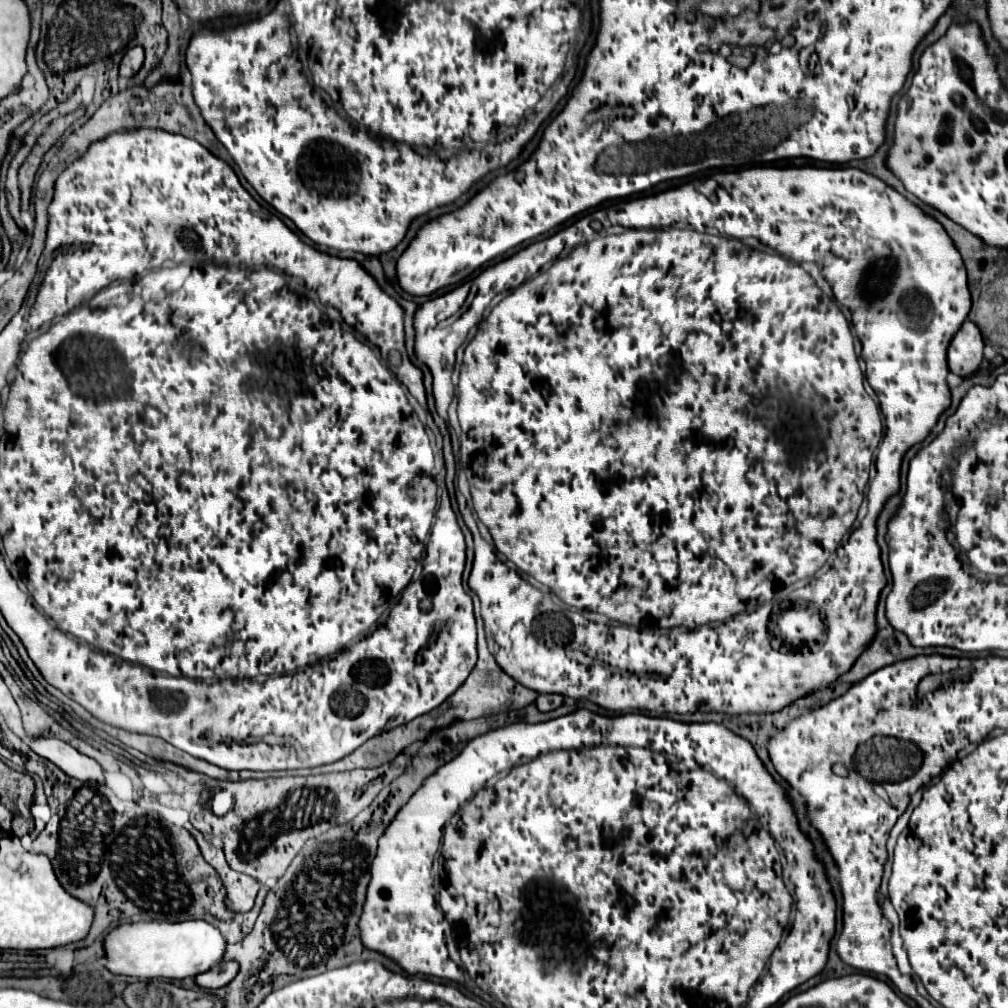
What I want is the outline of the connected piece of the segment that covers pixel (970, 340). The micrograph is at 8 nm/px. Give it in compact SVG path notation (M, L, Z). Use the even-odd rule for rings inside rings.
M966 320L958 330L958 334L952 338L948 348L950 372L962 378L974 374L982 364L982 358L984 358L982 350L984 350L984 340L978 326Z

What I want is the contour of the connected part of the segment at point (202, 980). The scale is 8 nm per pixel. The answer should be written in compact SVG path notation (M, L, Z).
M224 960L220 962L218 966L210 968L208 972L202 972L196 976L196 982L202 986L202 988L208 988L208 990L216 990L216 988L222 988L226 984L230 984L236 974L238 974L238 962L236 960Z

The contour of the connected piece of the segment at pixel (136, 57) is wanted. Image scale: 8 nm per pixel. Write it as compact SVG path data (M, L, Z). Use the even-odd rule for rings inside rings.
M132 48L120 62L120 76L132 78L144 64L144 50L142 48Z

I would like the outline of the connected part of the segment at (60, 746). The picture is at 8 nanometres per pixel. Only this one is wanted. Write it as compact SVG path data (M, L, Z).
M30 738L30 748L54 762L62 772L66 772L70 778L76 778L80 782L96 782L96 784L104 784L104 772L102 772L102 766L80 754L76 748L72 748L70 744L62 742L62 740L54 740L54 738Z

